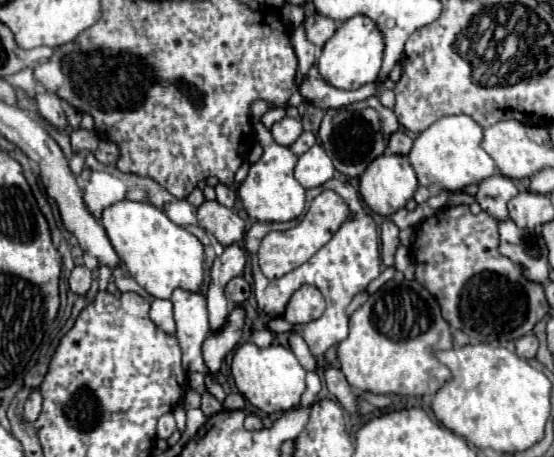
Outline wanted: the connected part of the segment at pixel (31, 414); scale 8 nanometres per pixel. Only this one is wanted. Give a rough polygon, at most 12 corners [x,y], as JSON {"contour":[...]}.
{"contour":[[38,390],[24,404],[24,422],[36,422],[42,412],[42,396]]}

